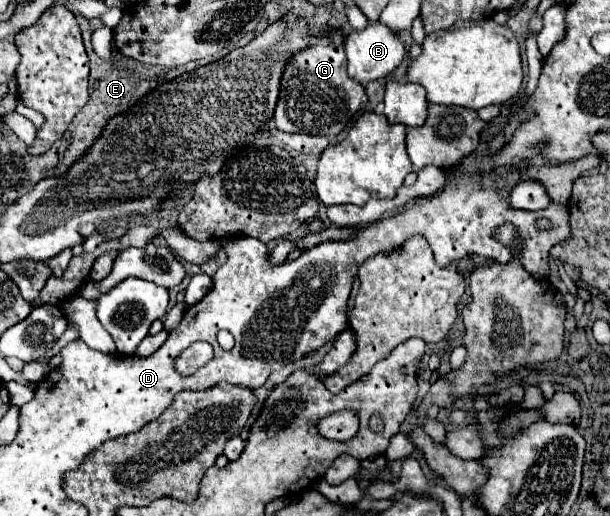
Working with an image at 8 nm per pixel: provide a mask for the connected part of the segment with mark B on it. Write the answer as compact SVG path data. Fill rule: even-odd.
M379 21L369 23L363 31L351 31L345 39L345 53L349 59L349 77L363 85L387 77L393 69L397 69L403 63L403 59L409 57L405 43L387 25Z

